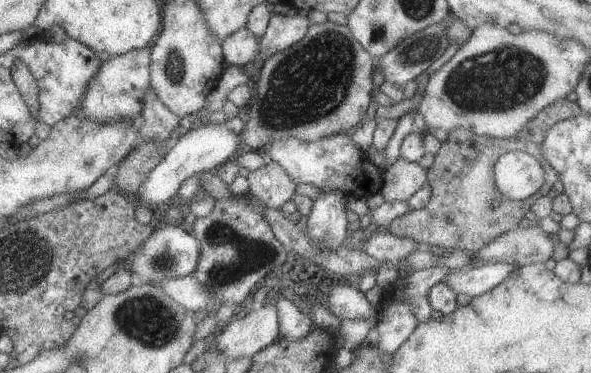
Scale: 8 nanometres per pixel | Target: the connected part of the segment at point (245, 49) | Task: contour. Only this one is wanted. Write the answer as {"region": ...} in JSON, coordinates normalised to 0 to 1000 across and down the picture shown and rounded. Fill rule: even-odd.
{"region":[[[415,70],[384,91],[374,107],[381,174],[409,180],[425,166],[435,137],[435,105]]]}

